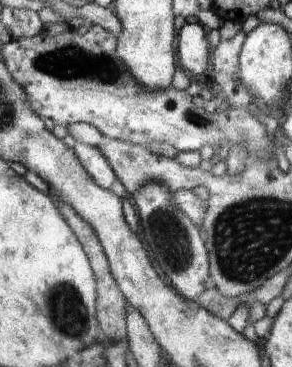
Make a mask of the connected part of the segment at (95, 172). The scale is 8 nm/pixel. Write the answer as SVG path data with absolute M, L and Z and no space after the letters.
M77 142L70 150L74 151L74 154L80 160L82 168L86 169L88 176L92 180L96 181L104 190L112 190L114 182L116 182L116 174L112 172L112 168L108 166L108 162L104 160L102 152L98 152L96 147L86 146L86 144L80 144Z

